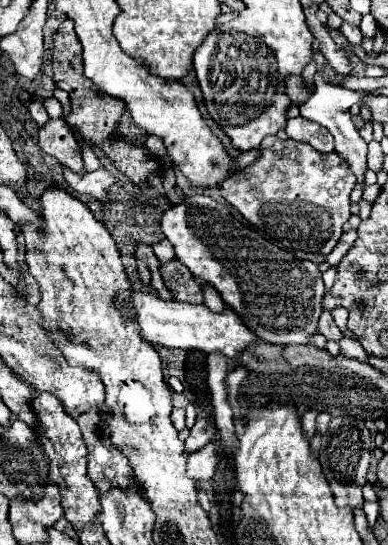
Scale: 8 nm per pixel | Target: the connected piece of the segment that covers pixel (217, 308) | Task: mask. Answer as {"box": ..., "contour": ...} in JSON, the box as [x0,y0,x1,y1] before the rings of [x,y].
{"box":[203,285,225,313],"contour":[[[203,285],[203,295],[205,295],[205,305],[207,305],[211,311],[221,313],[221,309],[225,307],[225,303],[223,303],[223,299],[219,297],[219,293],[215,293],[213,287]]]}

